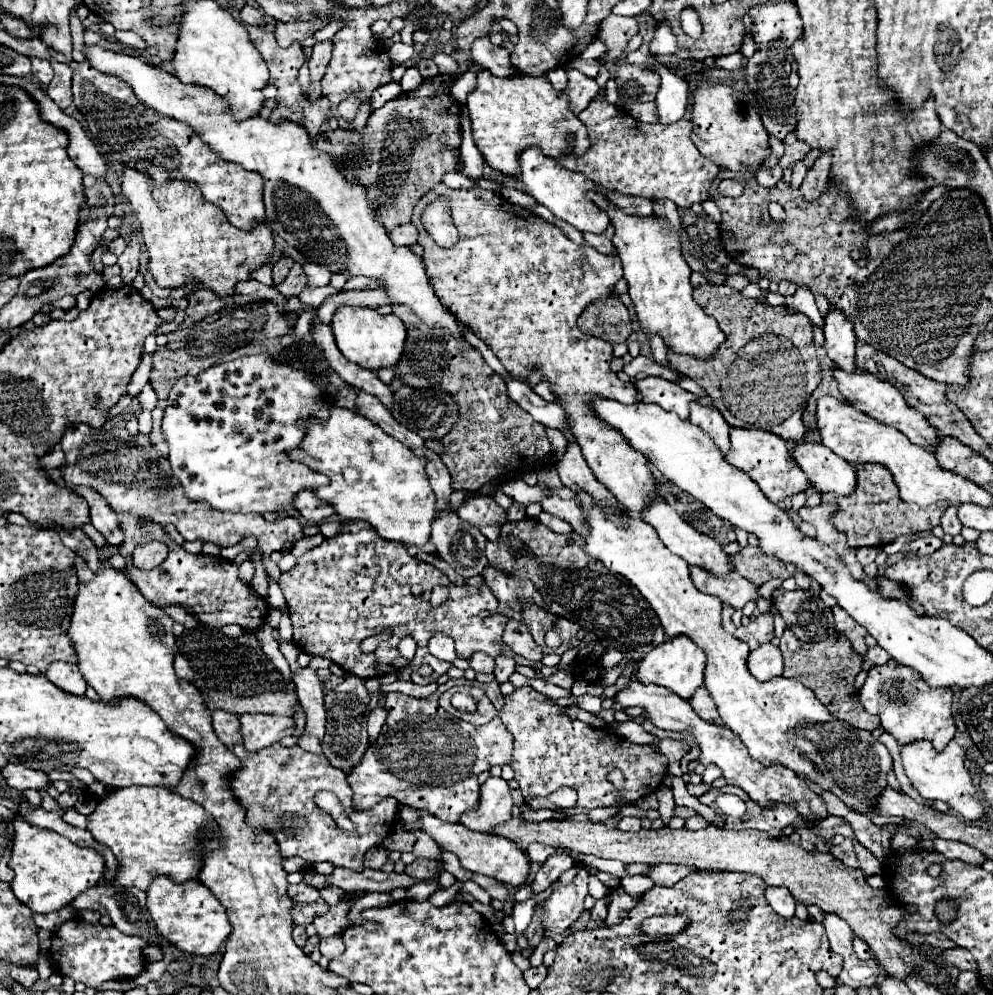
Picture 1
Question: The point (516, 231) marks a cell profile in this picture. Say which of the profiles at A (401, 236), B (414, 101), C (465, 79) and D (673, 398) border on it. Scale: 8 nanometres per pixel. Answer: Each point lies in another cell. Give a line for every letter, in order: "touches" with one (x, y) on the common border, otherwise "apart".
A: touches (416, 229)
B: touches (412, 211)
C: apart
D: touches (635, 386)

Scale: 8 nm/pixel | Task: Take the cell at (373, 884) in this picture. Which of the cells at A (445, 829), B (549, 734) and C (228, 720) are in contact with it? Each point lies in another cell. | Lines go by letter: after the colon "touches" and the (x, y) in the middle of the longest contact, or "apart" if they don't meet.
A: apart
B: apart
C: touches (349, 869)

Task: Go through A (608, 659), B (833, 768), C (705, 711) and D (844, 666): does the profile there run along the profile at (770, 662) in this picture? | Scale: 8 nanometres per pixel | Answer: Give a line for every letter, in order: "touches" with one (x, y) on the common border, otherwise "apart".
A: apart
B: touches (756, 677)
C: apart
D: touches (783, 659)

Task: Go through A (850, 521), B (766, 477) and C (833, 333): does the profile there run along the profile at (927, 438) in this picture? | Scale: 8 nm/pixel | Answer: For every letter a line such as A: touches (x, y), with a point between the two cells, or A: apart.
A: apart
B: apart
C: touches (844, 369)

